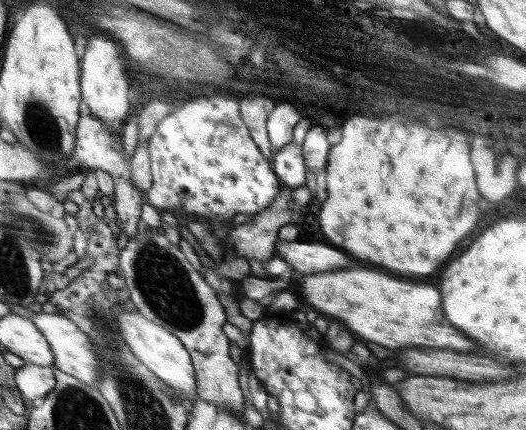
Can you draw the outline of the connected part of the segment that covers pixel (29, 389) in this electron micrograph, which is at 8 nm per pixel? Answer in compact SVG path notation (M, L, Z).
M27 363L17 370L17 383L24 397L29 401L42 402L57 388L57 373L54 369L41 365Z

